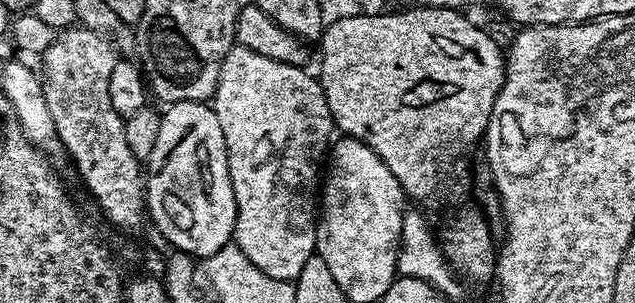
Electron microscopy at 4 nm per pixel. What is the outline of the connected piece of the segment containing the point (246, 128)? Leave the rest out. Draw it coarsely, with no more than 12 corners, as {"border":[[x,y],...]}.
{"border":[[236,46],[213,107],[233,243],[269,278],[316,255],[333,140],[306,67]]}

